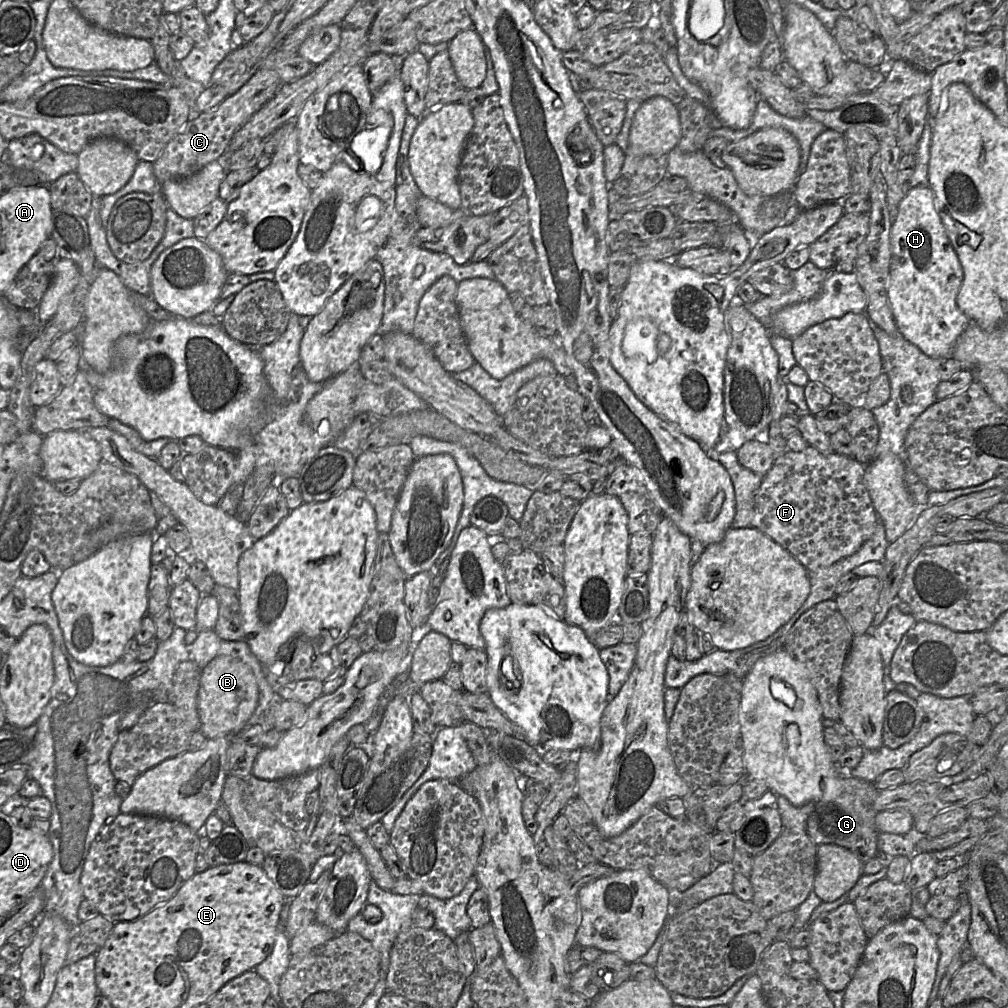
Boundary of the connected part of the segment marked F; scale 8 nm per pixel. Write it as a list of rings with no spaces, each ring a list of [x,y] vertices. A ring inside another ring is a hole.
[[[808,446],[775,459],[755,496],[751,527],[770,537],[808,571],[854,554],[874,533],[877,513],[865,484],[865,468],[852,456],[824,454]]]

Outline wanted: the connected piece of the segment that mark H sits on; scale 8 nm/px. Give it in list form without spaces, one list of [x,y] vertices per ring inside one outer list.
[[[908,182],[908,192],[900,202],[891,228],[888,296],[901,335],[930,357],[951,357],[957,339],[969,325],[970,319],[957,306],[957,295],[962,281],[963,268],[937,213],[933,190],[928,184],[909,187]]]

